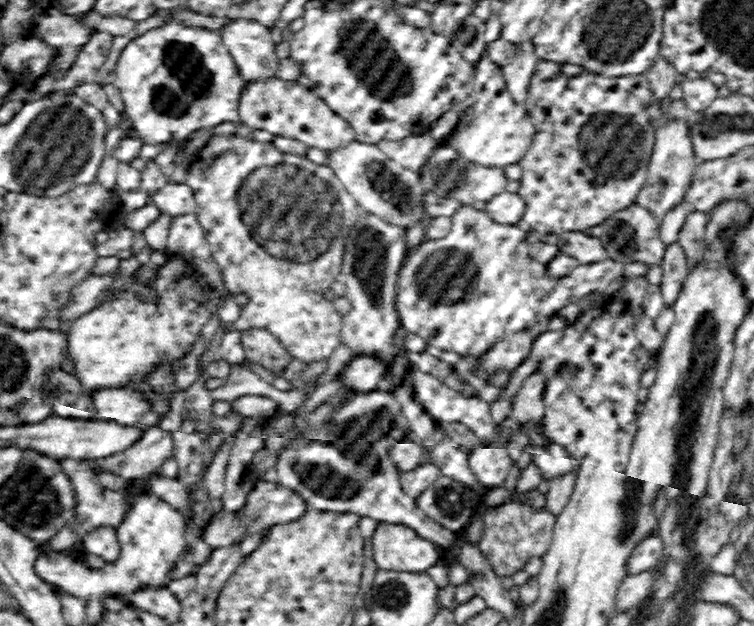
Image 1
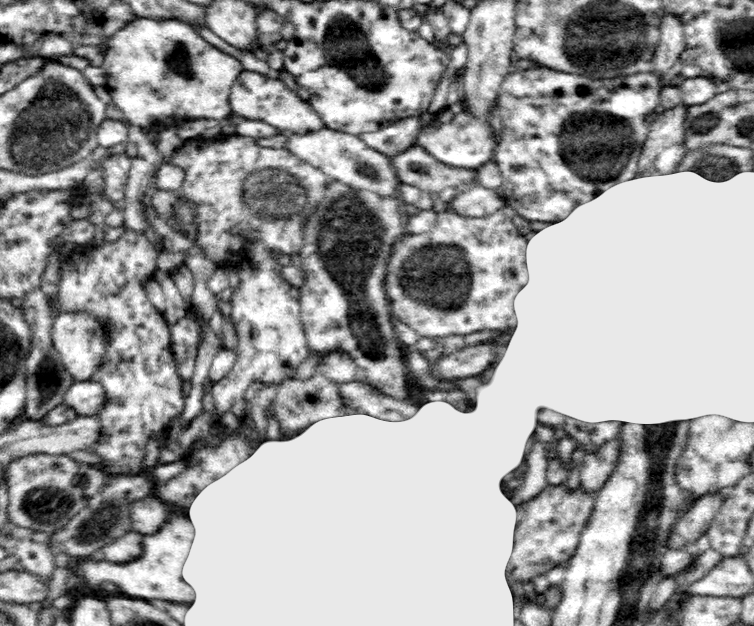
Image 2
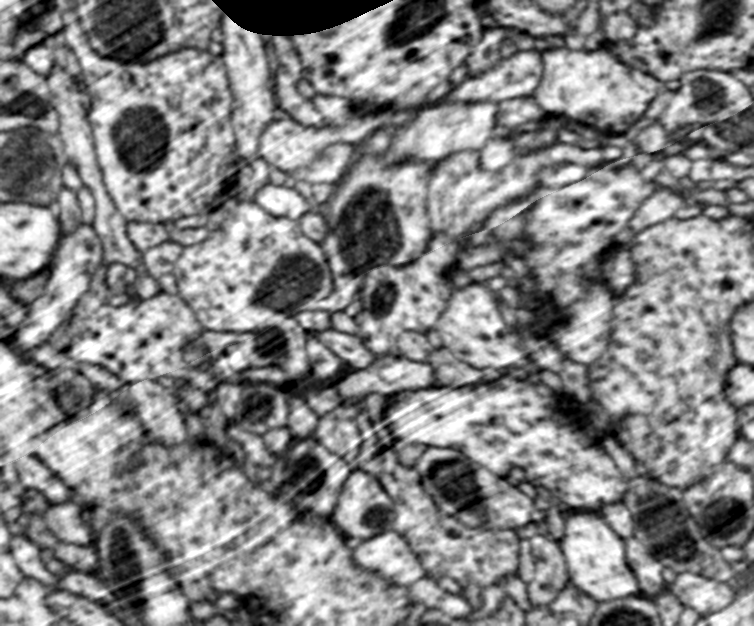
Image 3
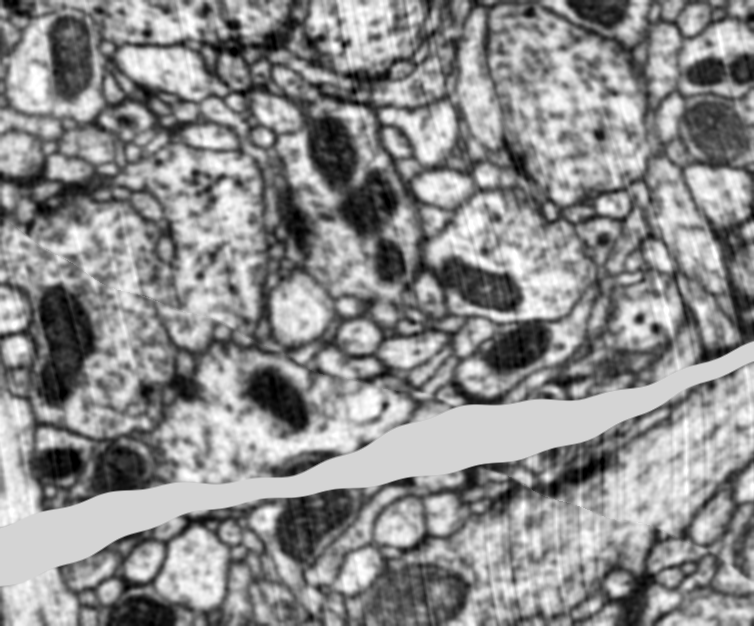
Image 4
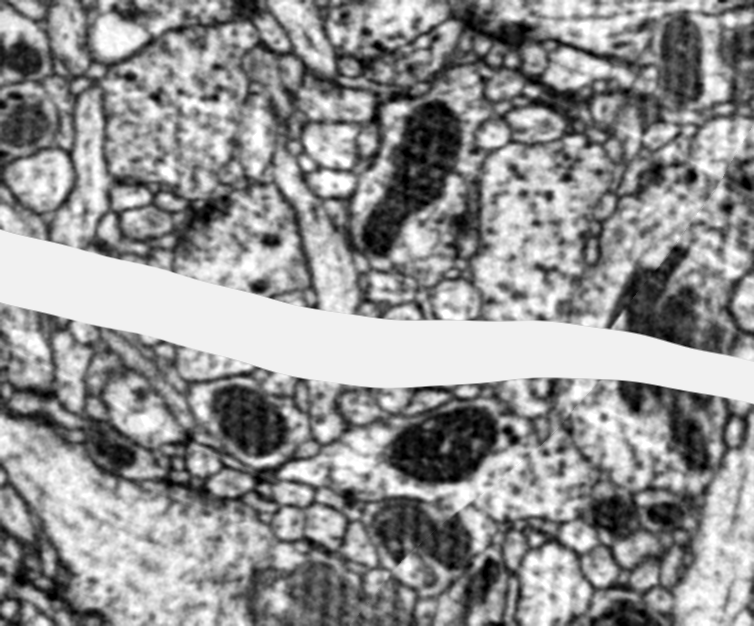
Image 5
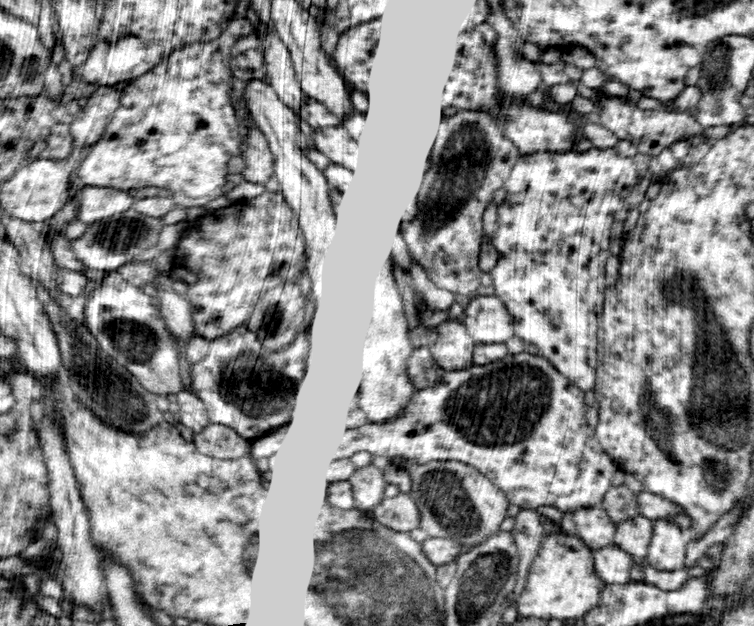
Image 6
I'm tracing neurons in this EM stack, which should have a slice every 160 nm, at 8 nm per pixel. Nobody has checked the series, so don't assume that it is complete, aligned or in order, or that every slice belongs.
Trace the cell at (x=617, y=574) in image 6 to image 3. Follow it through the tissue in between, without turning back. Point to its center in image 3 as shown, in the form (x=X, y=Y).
(x=648, y=571)

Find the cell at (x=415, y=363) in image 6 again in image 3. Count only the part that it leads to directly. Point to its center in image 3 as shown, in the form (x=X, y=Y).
(x=350, y=348)

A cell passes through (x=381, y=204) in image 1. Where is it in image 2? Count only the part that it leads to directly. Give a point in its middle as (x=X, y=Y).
(x=345, y=159)

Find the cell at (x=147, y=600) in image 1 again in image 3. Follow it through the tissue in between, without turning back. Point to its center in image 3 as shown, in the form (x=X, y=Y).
(x=571, y=614)

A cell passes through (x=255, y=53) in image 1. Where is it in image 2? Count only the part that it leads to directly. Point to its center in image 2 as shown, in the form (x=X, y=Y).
(x=231, y=20)

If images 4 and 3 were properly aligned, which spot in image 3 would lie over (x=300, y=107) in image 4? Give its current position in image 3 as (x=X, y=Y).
(x=456, y=101)

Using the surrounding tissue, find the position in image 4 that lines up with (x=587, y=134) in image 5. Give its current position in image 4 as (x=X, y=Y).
(x=169, y=132)

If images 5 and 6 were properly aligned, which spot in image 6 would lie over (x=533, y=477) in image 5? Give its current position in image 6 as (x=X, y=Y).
(x=559, y=474)

